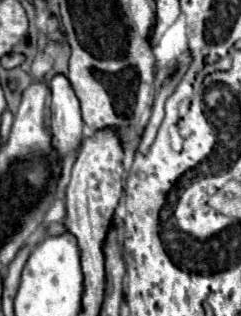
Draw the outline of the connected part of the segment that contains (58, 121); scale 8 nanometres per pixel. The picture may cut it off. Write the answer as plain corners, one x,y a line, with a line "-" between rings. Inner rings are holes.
54,75
50,81
52,91
52,135
60,157
64,159
84,135
78,97
66,75

